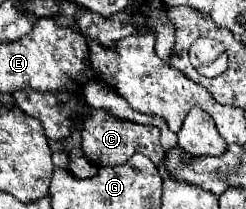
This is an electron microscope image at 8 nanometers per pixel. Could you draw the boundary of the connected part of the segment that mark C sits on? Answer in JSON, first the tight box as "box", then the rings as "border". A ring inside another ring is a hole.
{"box":[82,109,164,167],"border":[[[90,109],[90,115],[84,119],[84,133],[82,133],[82,151],[84,157],[94,167],[114,167],[126,163],[134,153],[142,153],[158,165],[164,159],[164,149],[160,145],[160,129],[154,125],[140,125],[128,119],[118,119],[104,109]]]}

